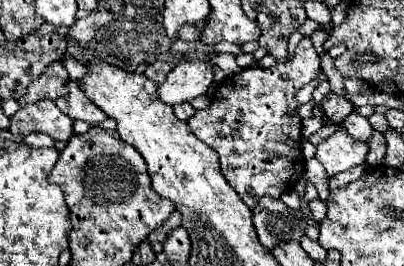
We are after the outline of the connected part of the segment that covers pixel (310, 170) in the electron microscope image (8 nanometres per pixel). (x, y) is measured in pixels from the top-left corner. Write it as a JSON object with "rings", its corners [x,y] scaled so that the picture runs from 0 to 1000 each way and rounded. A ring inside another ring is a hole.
{"rings":[[[780,590],[755,609],[755,639],[750,658],[760,680],[770,680],[782,699],[790,744],[800,759],[809,759],[817,737],[812,662],[800,624]]]}

